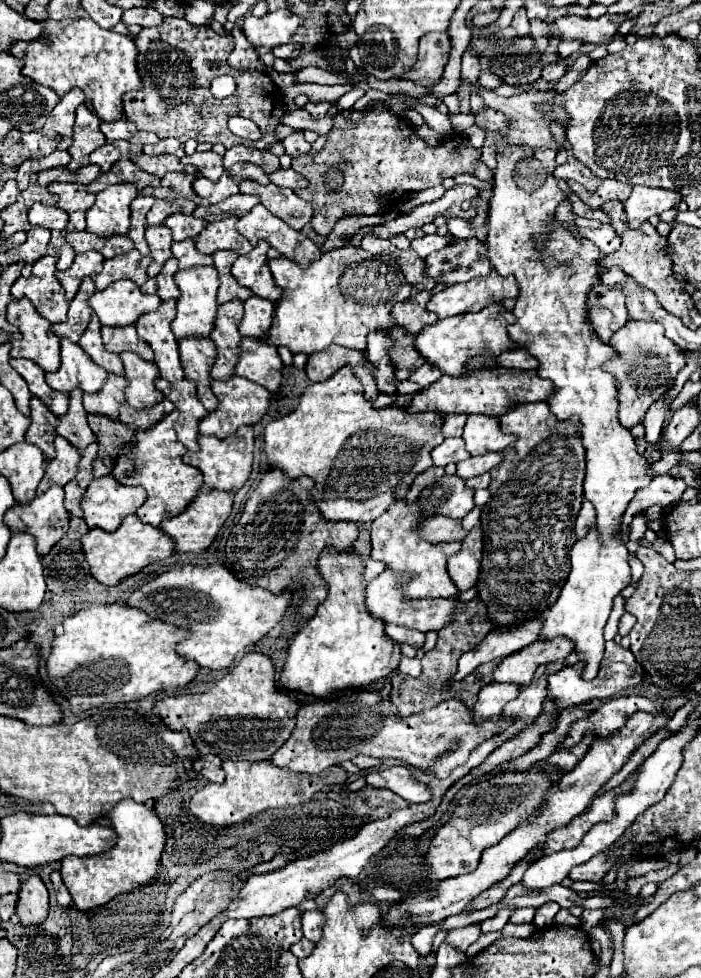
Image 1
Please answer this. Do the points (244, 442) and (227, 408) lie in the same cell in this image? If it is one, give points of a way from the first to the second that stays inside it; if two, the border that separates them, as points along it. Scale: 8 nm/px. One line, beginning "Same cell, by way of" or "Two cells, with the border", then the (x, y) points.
Two cells, with the border (199, 433), (209, 434), (224, 439), (225, 437), (231, 436), (234, 432), (236, 432), (236, 430), (241, 425), (251, 424), (254, 426)

